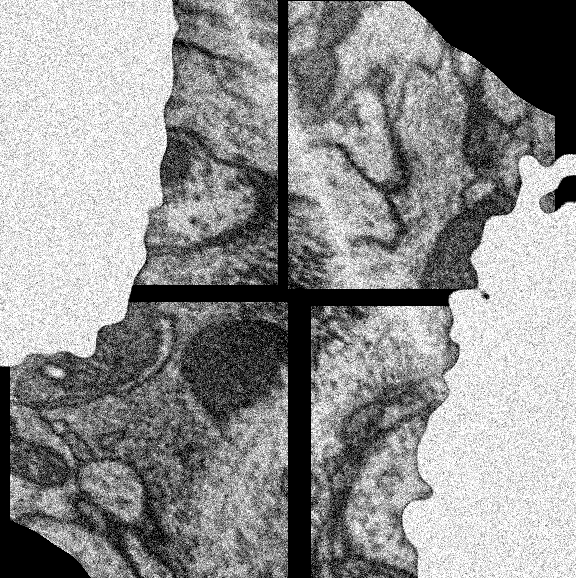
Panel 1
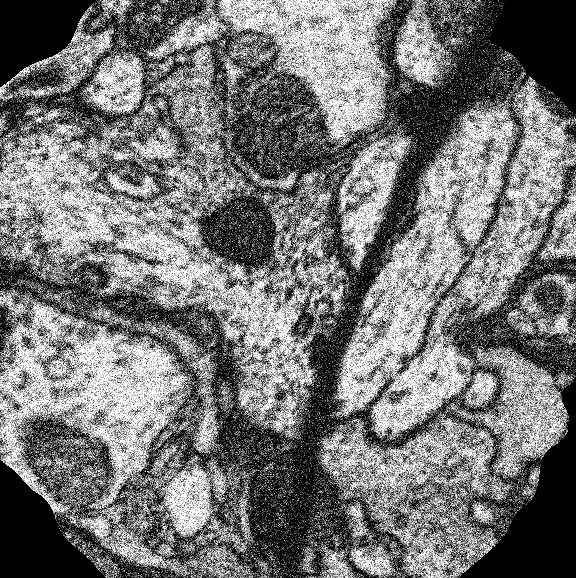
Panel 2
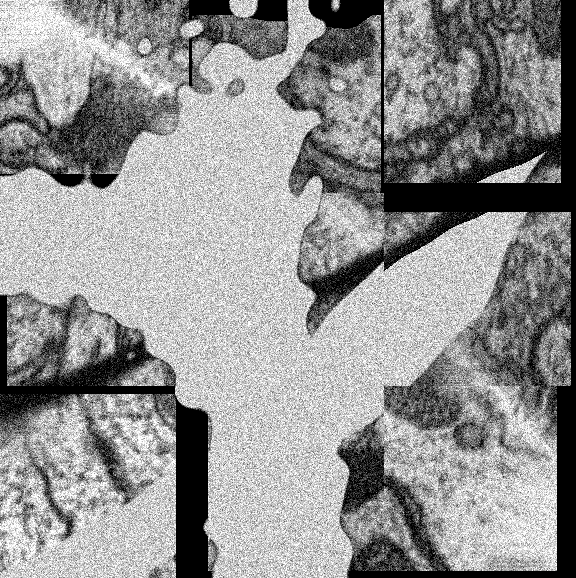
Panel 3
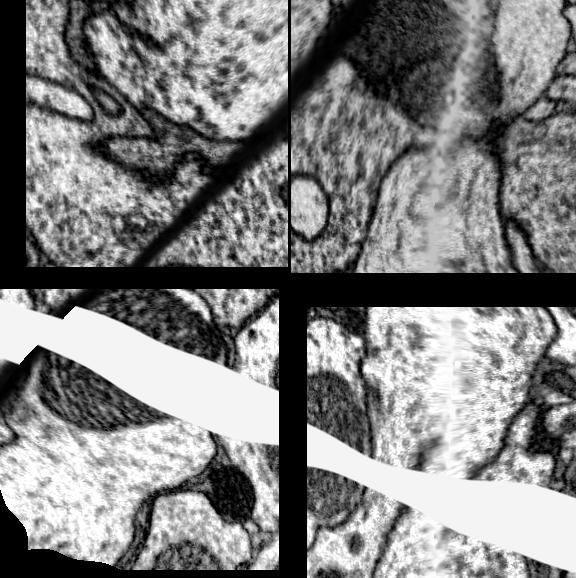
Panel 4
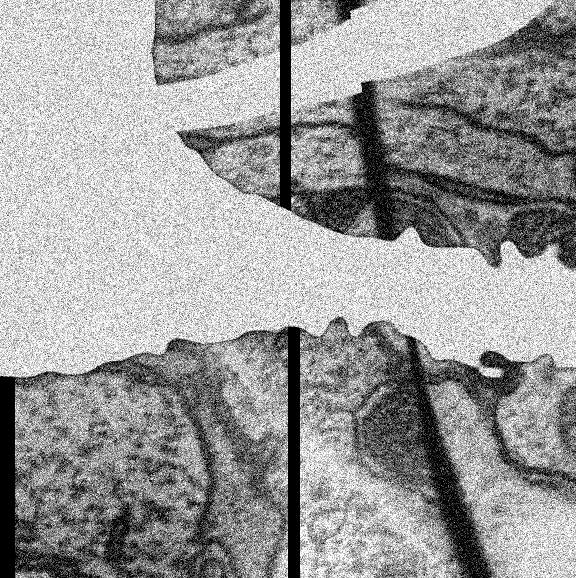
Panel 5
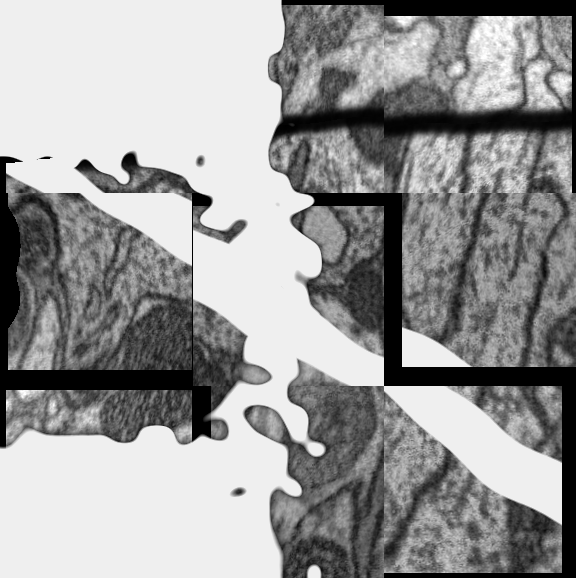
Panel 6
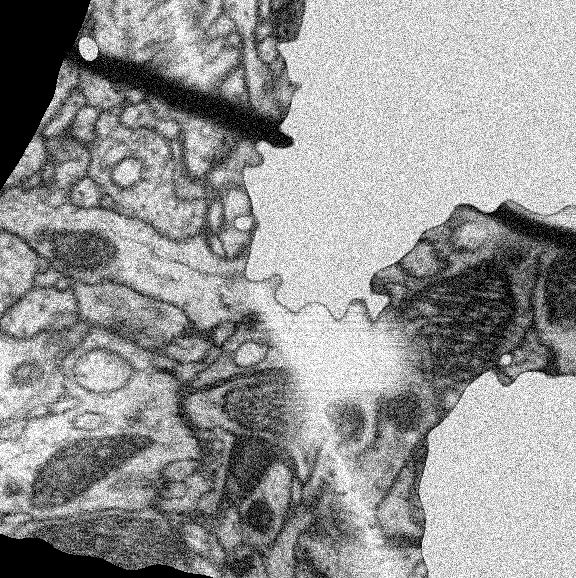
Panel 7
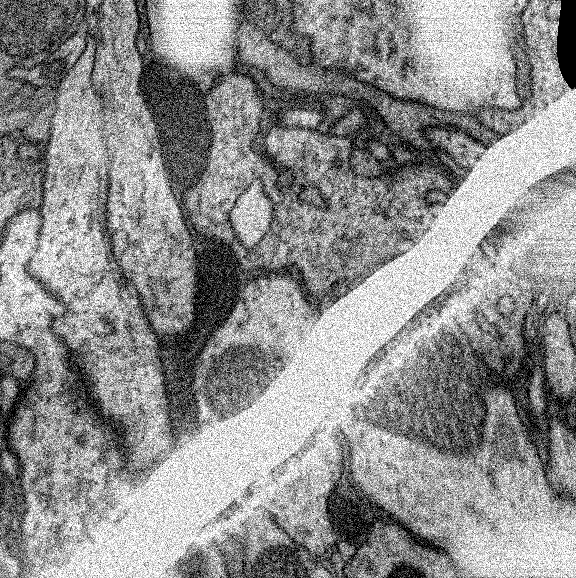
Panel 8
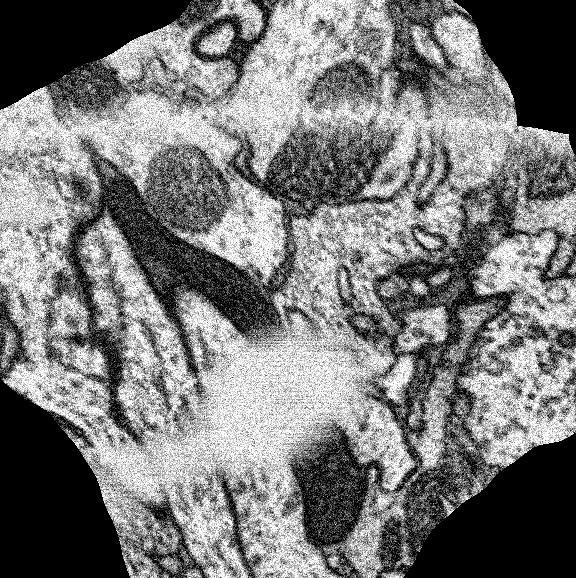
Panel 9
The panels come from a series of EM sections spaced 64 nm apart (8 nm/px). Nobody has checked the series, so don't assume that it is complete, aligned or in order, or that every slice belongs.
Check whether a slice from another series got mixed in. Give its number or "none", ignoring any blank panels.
7

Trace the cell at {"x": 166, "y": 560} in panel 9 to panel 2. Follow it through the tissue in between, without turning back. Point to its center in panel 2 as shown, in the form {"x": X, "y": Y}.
{"x": 356, "y": 514}

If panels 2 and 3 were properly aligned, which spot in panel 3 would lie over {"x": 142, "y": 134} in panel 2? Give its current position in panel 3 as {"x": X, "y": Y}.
{"x": 509, "y": 331}

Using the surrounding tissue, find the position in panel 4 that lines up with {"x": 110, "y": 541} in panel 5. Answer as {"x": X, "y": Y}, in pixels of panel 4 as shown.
{"x": 146, "y": 31}

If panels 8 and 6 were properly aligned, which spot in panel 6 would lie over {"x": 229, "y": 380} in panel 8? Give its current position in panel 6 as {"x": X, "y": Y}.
{"x": 353, "y": 410}

